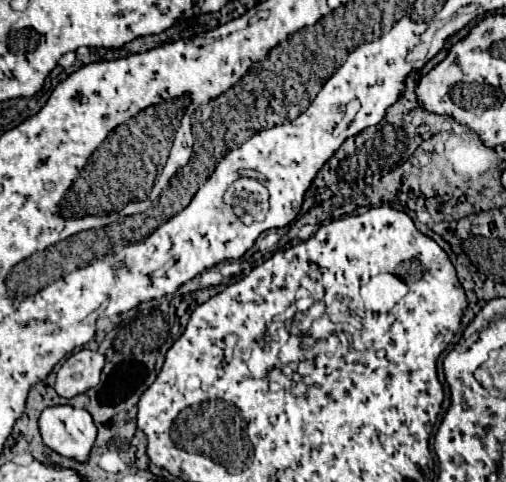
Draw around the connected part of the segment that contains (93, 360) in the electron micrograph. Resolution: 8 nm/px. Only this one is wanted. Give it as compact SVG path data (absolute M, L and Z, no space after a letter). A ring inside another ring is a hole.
M79 350L73 352L59 368L55 390L63 398L73 398L81 392L87 392L89 388L95 388L99 384L101 370L105 366L105 356L93 350Z

